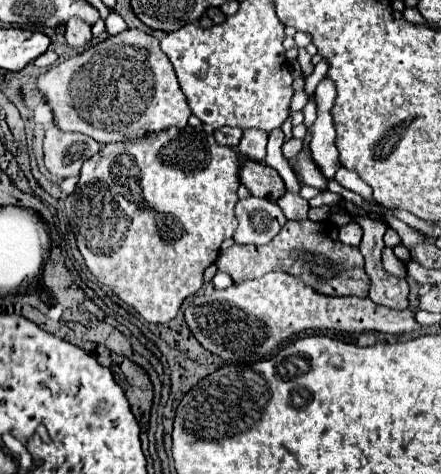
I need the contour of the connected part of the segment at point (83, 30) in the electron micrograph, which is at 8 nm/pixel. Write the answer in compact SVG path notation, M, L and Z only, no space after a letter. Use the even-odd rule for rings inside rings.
M69 19L69 23L65 25L65 39L67 39L67 45L73 49L87 45L93 39L91 25L83 23L81 19Z

